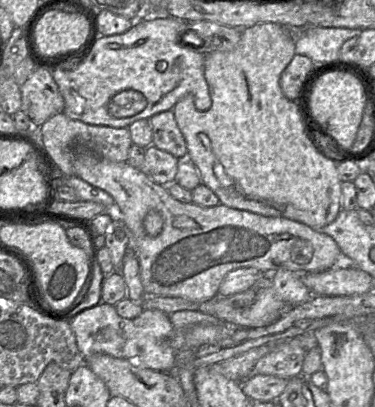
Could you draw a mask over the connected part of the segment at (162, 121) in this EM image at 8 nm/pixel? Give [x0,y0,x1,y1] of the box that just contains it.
[150,110,187,160]

